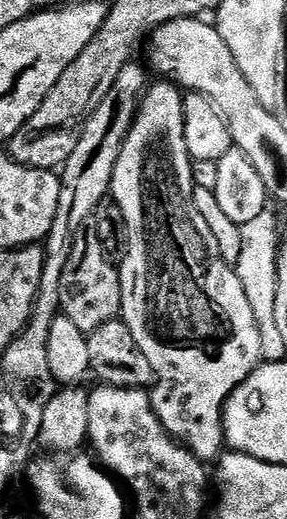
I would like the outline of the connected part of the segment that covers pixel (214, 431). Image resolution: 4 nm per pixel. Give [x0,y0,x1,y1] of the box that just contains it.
[110,80,263,464]

